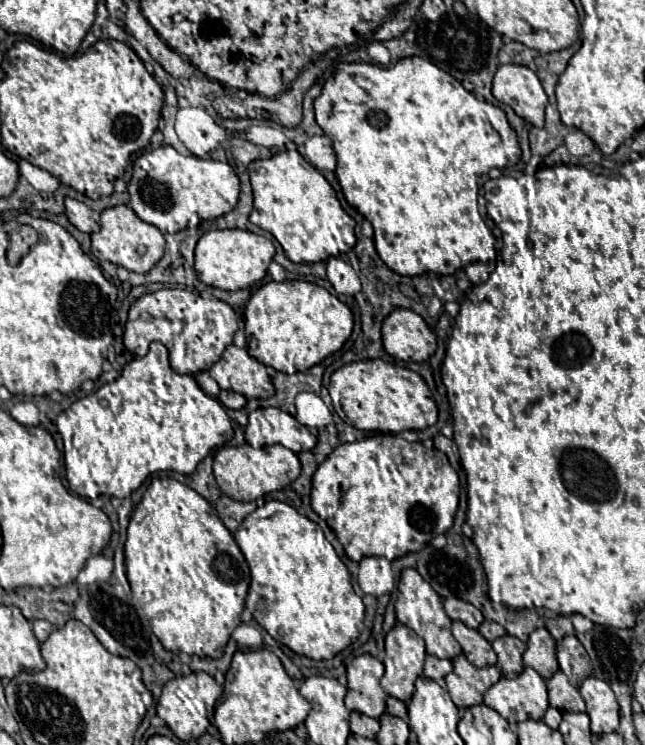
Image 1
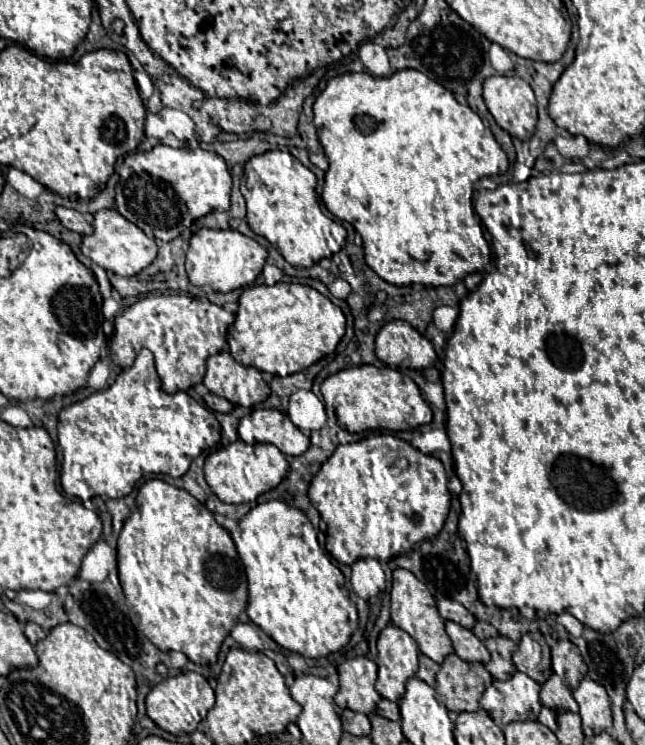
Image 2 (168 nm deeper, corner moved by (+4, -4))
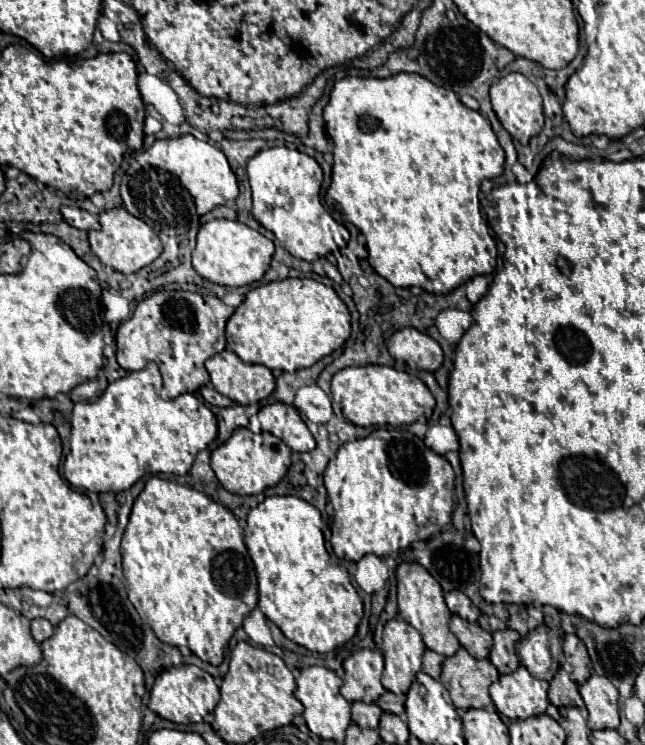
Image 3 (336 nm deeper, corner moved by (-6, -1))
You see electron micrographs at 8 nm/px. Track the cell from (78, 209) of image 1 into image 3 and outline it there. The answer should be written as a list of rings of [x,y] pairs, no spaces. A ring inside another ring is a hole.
[[[61,206],[61,214],[63,214],[63,220],[65,220],[69,226],[73,226],[73,228],[79,228],[79,230],[99,230],[99,220],[97,220],[97,216],[89,214],[87,210]]]

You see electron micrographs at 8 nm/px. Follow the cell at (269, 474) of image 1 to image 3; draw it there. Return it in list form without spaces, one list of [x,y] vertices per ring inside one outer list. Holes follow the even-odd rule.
[[[235,428],[231,438],[211,452],[211,468],[217,474],[219,484],[233,494],[259,494],[269,486],[275,486],[291,466],[291,448],[269,432],[255,434],[249,428]]]

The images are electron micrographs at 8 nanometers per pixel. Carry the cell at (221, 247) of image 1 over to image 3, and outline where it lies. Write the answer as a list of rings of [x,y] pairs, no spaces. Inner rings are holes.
[[[211,220],[199,228],[197,246],[193,250],[193,268],[209,282],[237,288],[261,280],[269,268],[273,252],[273,242],[257,230],[233,220]]]

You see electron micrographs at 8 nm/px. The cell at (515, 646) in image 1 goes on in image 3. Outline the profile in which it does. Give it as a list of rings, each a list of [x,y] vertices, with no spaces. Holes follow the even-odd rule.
[[[511,628],[493,632],[493,648],[491,648],[489,660],[499,670],[499,674],[511,674],[519,666],[519,658],[515,652],[515,644],[519,638],[521,638],[519,632]]]

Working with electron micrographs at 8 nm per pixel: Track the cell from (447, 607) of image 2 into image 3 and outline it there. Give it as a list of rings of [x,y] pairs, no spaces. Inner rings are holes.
[[[447,592],[445,602],[453,614],[457,614],[469,622],[477,622],[477,618],[481,614],[479,608],[463,592]]]

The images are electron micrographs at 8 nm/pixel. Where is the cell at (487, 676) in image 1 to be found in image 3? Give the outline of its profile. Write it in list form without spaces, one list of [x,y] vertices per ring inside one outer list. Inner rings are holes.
[[[465,648],[445,658],[441,682],[449,690],[455,708],[485,708],[491,704],[489,686],[499,678],[489,660],[473,658]]]

